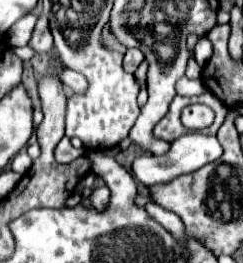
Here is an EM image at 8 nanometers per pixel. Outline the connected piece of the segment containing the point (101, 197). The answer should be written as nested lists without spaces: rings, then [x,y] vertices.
[[[99,187],[99,189],[93,189],[93,193],[91,193],[91,203],[93,203],[93,207],[97,207],[97,209],[103,209],[103,207],[107,207],[107,203],[109,203],[109,189],[107,187]]]

